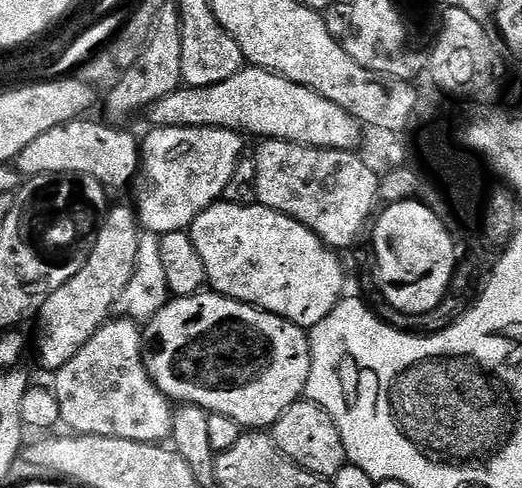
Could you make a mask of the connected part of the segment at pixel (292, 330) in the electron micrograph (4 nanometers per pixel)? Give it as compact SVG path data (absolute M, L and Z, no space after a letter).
M201 290L196 293L195 296L178 296L172 299L169 299L166 306L162 306L162 310L158 310L158 314L154 314L154 318L150 318L146 321L142 328L142 335L144 337L144 365L146 370L150 374L150 378L158 386L158 390L163 396L168 397L169 400L175 402L177 405L181 404L193 404L199 408L204 408L210 414L215 414L217 416L225 416L226 418L234 418L234 422L240 424L241 429L244 430L268 430L271 429L272 425L276 423L276 419L294 403L295 400L301 399L304 396L304 387L306 382L310 378L310 362L312 361L312 346L310 343L310 336L305 329L299 328L297 324L292 324L289 320L283 320L280 316L275 316L269 312L264 312L261 308L254 308L251 304L243 304L237 300L231 300L229 296L222 296L219 292L214 292L211 290Z

